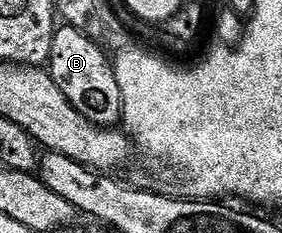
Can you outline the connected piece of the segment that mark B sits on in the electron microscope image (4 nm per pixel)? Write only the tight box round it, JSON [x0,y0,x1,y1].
[49,23,123,127]

